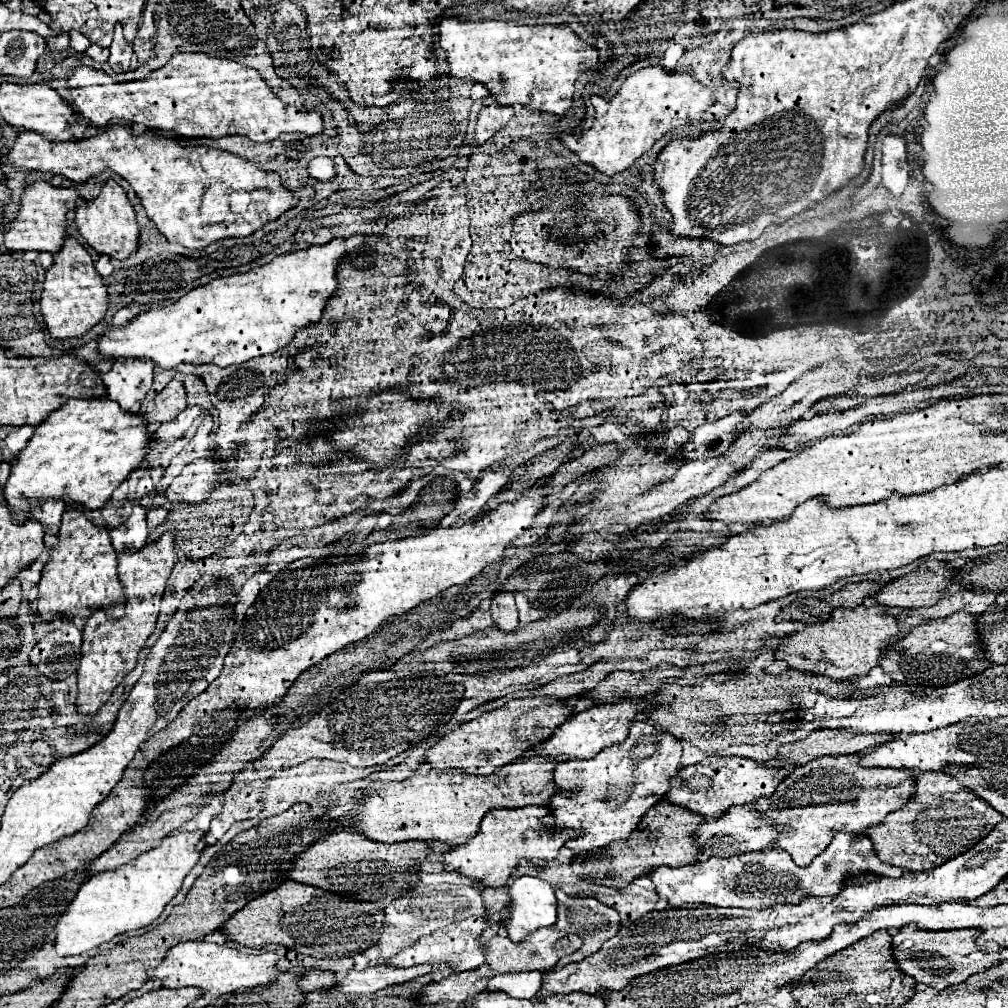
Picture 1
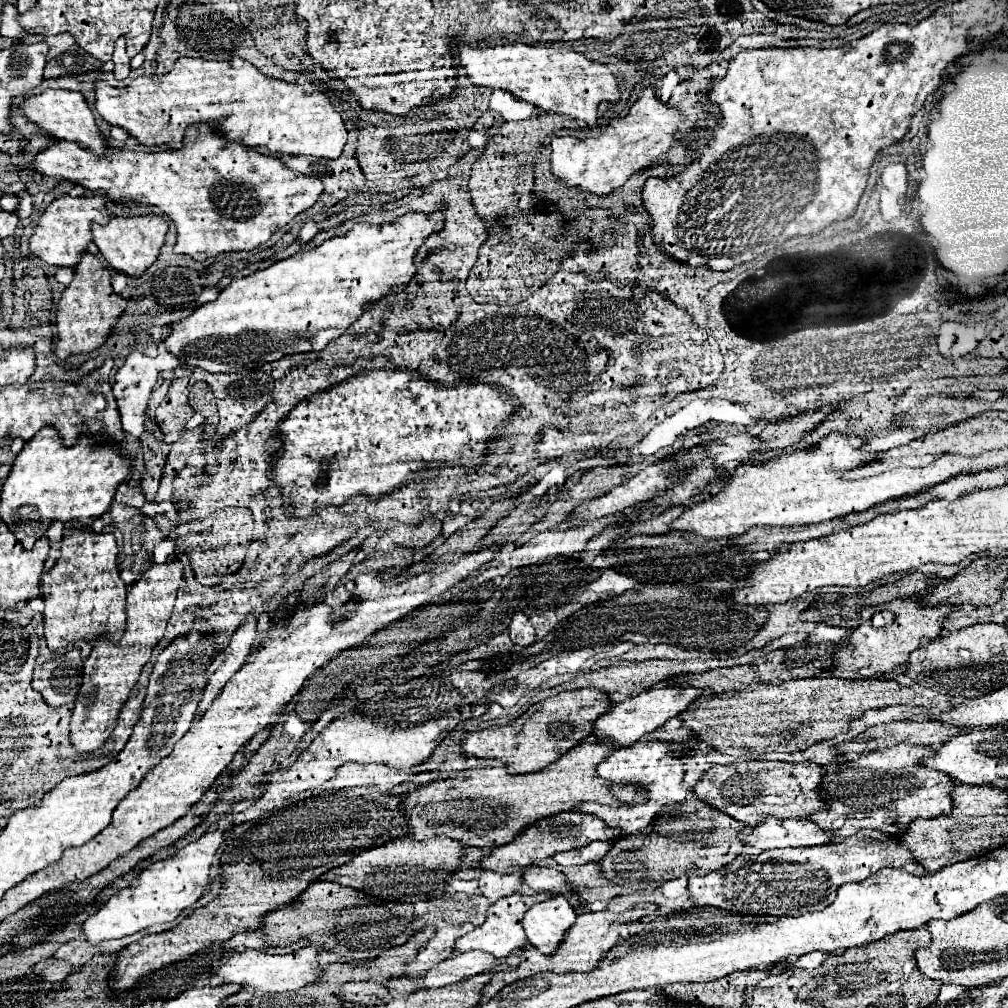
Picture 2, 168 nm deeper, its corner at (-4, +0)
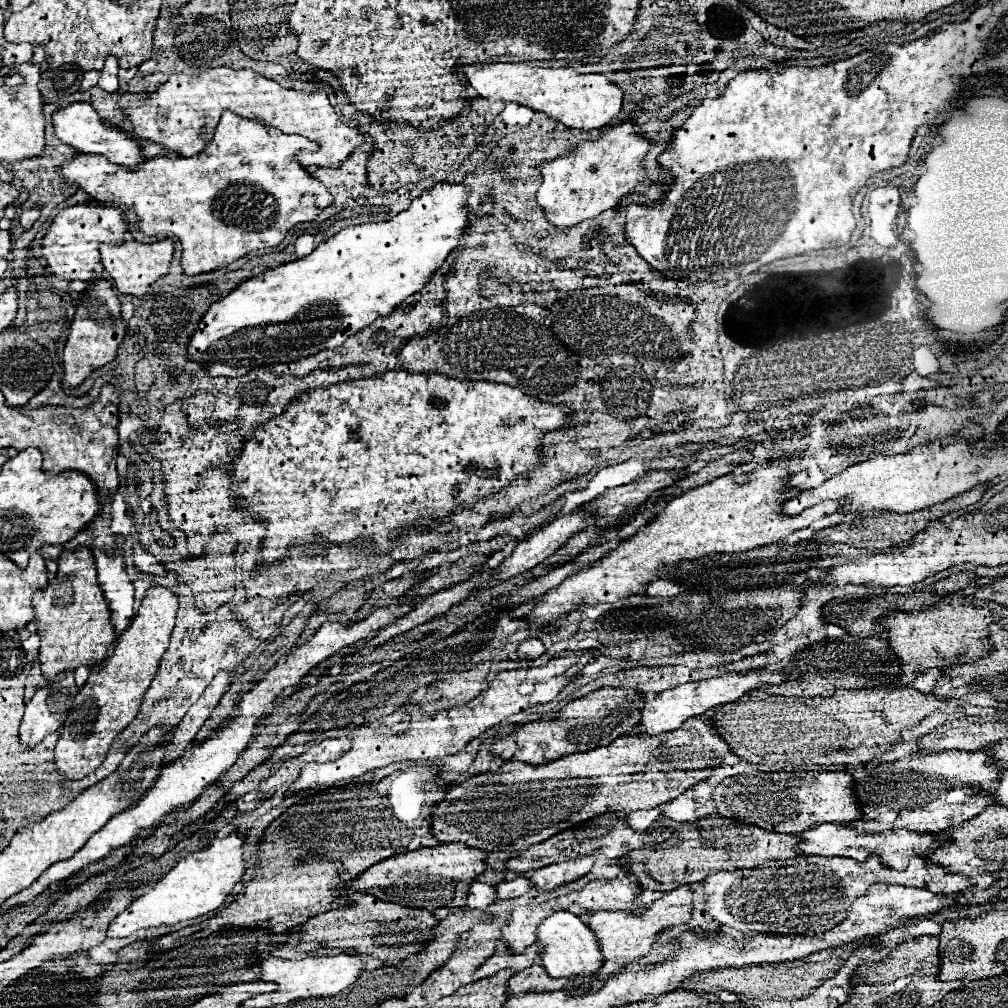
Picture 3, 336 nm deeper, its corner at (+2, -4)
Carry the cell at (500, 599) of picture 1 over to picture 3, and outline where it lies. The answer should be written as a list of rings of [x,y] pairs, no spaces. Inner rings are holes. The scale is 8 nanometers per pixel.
[[[528,638],[528,640],[524,640],[524,642],[518,646],[518,656],[520,656],[522,660],[536,660],[536,658],[540,658],[544,652],[546,652],[546,648],[544,648],[542,640],[538,640],[538,638]]]

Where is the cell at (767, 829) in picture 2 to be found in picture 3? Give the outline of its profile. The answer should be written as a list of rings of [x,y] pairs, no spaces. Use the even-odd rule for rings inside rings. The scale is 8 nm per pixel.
[[[822,824],[808,832],[800,834],[802,842],[798,844],[800,852],[804,854],[818,854],[818,856],[842,856],[842,858],[854,858],[858,862],[864,862],[868,856],[878,854],[880,862],[894,870],[906,870],[908,860],[912,856],[926,858],[932,854],[940,840],[934,834],[916,834],[910,830],[884,830],[884,832],[858,832],[846,824]]]

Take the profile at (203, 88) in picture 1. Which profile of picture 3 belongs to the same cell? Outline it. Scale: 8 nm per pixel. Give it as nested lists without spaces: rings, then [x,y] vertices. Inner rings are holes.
[[[210,68],[206,72],[202,72],[200,76],[186,76],[186,74],[172,74],[170,80],[166,84],[162,84],[152,96],[148,98],[138,98],[138,94],[124,94],[118,100],[118,106],[126,112],[128,120],[132,122],[134,130],[136,130],[136,138],[138,140],[152,140],[168,150],[176,150],[182,156],[194,156],[200,150],[204,150],[206,142],[212,140],[214,128],[222,116],[224,110],[230,110],[242,118],[248,120],[258,120],[262,124],[268,124],[272,128],[282,130],[284,134],[300,134],[306,136],[310,140],[316,140],[320,144],[318,152],[300,151],[296,160],[305,168],[312,166],[315,167],[328,167],[340,168],[340,164],[356,150],[364,144],[364,134],[358,128],[352,128],[348,124],[344,124],[340,120],[340,116],[334,112],[326,92],[294,92],[294,90],[286,90],[282,88],[278,82],[268,80],[252,70],[232,70],[232,68]]]

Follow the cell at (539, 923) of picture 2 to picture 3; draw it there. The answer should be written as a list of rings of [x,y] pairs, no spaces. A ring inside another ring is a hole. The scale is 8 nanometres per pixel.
[[[554,912],[538,926],[538,944],[542,946],[540,960],[548,972],[550,978],[582,978],[582,982],[572,982],[570,994],[580,996],[584,990],[600,990],[604,982],[596,978],[598,970],[604,966],[604,956],[600,952],[600,944],[594,938],[592,930],[586,928],[586,924],[570,914],[570,912]]]

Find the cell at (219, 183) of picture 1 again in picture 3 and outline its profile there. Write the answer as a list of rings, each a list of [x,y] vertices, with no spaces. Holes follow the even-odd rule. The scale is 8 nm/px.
[[[224,112],[216,126],[214,138],[200,154],[192,158],[152,158],[132,170],[112,164],[104,156],[78,154],[72,162],[66,162],[60,172],[68,182],[80,184],[80,188],[86,190],[94,200],[108,200],[114,206],[126,206],[132,210],[140,218],[140,232],[148,236],[176,236],[182,244],[182,268],[186,274],[196,276],[202,272],[220,270],[250,252],[280,246],[294,226],[316,220],[316,216],[332,204],[332,194],[328,188],[320,180],[312,178],[296,160],[300,150],[318,148],[320,144],[310,138],[284,134],[260,122]]]

